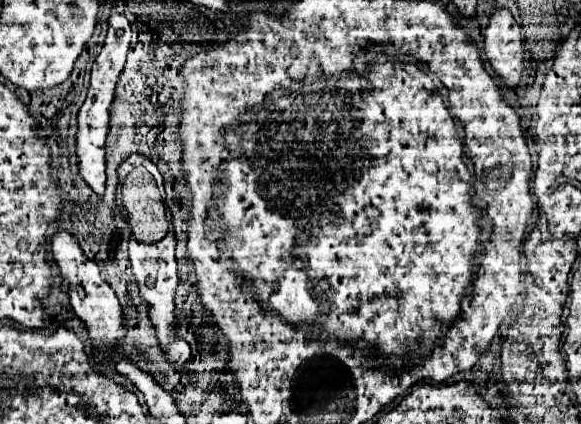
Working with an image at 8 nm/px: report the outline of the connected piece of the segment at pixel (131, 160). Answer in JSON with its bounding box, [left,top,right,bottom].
[120,154,156,180]

